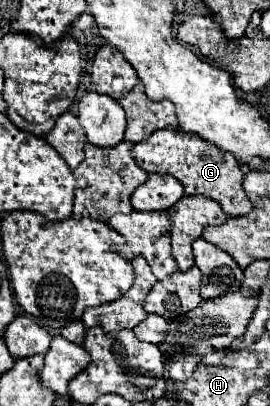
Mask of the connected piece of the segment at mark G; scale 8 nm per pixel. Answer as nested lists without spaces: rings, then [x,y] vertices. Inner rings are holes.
[[[163,128],[155,130],[147,140],[135,144],[133,156],[137,158],[137,164],[149,174],[175,176],[183,184],[185,194],[205,194],[217,200],[227,216],[243,216],[253,208],[241,188],[243,172],[239,170],[239,162],[235,162],[233,154],[219,150],[213,142],[207,142],[199,136],[181,130]]]

